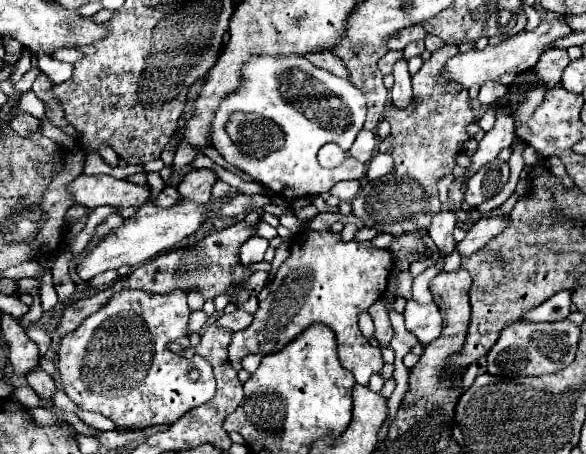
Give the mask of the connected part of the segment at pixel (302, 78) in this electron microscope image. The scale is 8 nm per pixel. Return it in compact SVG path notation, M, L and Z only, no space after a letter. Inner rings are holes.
M252 54L250 60L242 66L240 76L242 76L240 88L228 94L220 102L210 130L212 146L220 152L220 156L228 164L252 176L254 180L270 188L274 194L282 194L290 200L324 194L336 182L360 180L366 176L368 164L362 164L352 156L348 156L338 168L332 170L322 168L316 160L316 152L328 142L338 144L342 150L350 150L356 140L356 134L364 126L366 98L348 80L338 78L322 68L316 68L312 62L308 62L304 56L298 54L290 54L290 56ZM236 110L254 112L274 120L286 134L284 146L262 160L248 158L246 154L242 154L226 134L226 122L230 114Z

